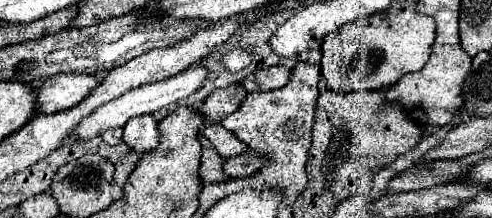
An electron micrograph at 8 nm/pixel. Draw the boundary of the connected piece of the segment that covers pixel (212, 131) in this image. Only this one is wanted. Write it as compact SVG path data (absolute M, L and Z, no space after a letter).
M218 123L216 125L204 125L202 135L208 137L208 141L214 145L214 149L220 153L222 159L236 157L236 155L246 151L246 145L242 141L238 141L228 129L224 129Z

